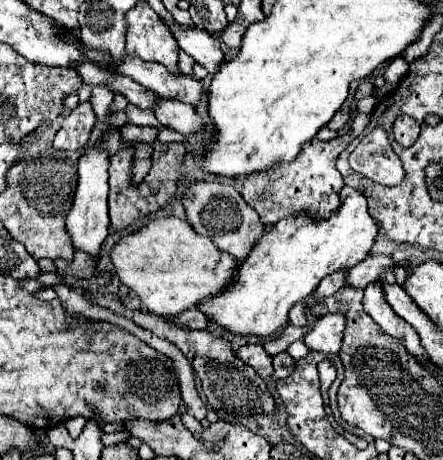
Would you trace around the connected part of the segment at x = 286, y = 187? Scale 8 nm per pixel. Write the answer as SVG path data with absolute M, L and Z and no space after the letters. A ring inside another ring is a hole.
M358 113L352 119L352 125L346 133L338 135L332 141L320 141L320 139L310 139L308 143L302 145L298 157L290 163L276 163L270 171L260 171L258 175L248 175L242 183L242 197L244 201L258 211L262 221L266 225L274 225L276 221L298 213L298 211L308 211L312 217L318 219L328 219L332 211L340 207L340 189L344 187L342 175L336 169L336 159L346 149L370 123L370 115Z

